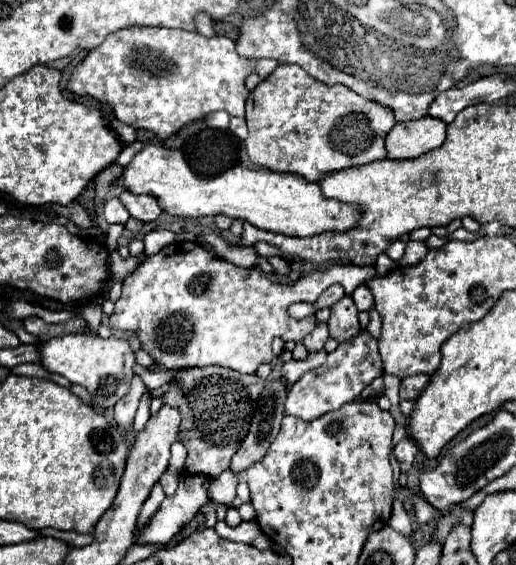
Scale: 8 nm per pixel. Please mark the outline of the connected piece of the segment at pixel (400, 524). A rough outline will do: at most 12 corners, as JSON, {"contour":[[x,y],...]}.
{"contour":[[393,500],[389,526],[410,537],[411,519],[403,504]]}

